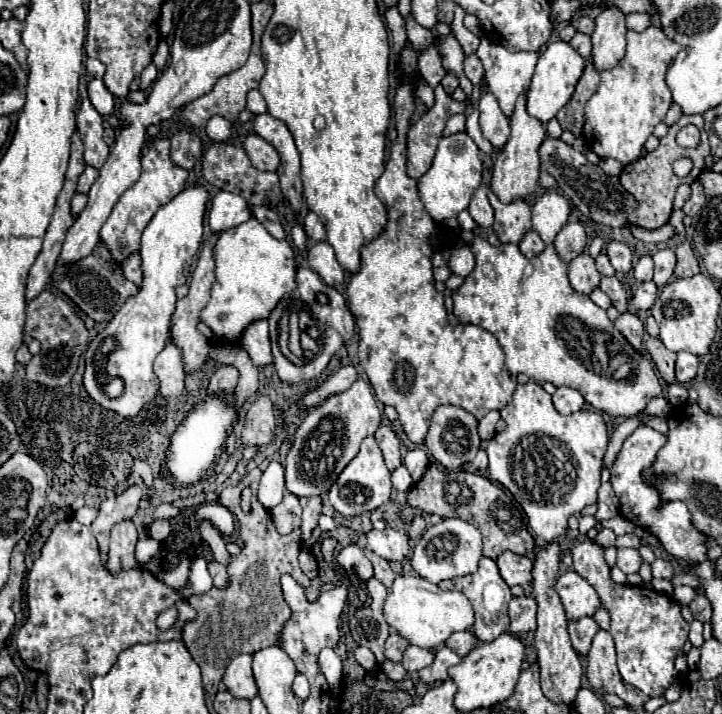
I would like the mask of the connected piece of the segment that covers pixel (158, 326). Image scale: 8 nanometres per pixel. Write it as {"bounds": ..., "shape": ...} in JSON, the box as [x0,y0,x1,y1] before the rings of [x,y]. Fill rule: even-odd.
{"bounds":[84,187,208,417],"shape":[[[188,187],[184,189],[182,193],[178,193],[172,201],[168,201],[166,205],[162,205],[156,215],[152,217],[152,221],[148,223],[148,227],[144,229],[142,233],[142,241],[140,241],[140,255],[142,255],[142,285],[138,289],[136,295],[128,297],[126,303],[120,307],[120,311],[112,317],[112,321],[106,325],[106,329],[102,333],[98,333],[98,337],[94,341],[90,341],[88,345],[88,351],[86,351],[86,371],[84,371],[84,387],[88,391],[88,395],[98,401],[102,407],[110,409],[110,411],[116,411],[118,415],[122,417],[134,417],[136,413],[140,413],[140,409],[148,403],[154,401],[156,393],[158,393],[158,377],[154,375],[152,371],[152,365],[154,365],[154,359],[156,355],[164,349],[164,345],[168,343],[170,339],[170,319],[172,319],[172,313],[174,313],[174,307],[176,307],[176,287],[178,285],[184,285],[186,283],[186,277],[190,273],[190,267],[192,267],[192,261],[194,261],[194,255],[198,253],[200,245],[202,245],[202,221],[204,221],[204,211],[206,211],[206,203],[208,203],[208,191],[204,187]],[[106,337],[114,337],[118,341],[118,349],[112,351],[104,363],[102,369],[94,367],[92,363],[92,357],[94,353],[100,349],[102,341]],[[110,375],[110,377],[120,377],[124,381],[124,393],[116,399],[108,397],[102,389],[102,379]]]}

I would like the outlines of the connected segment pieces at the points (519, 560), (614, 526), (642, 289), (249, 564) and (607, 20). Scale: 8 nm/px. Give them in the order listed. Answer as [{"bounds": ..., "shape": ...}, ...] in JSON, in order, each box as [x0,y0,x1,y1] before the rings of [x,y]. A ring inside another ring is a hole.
[{"bounds":[498,551,532,587],"shape":[[[504,551],[498,559],[498,569],[502,579],[512,587],[512,585],[528,585],[532,581],[532,561],[524,555],[516,555],[512,551]]]},{"bounds":[600,517,660,545],"shape":[[[614,517],[614,519],[600,521],[600,525],[602,525],[602,527],[610,527],[616,535],[624,535],[624,533],[638,533],[642,539],[650,539],[650,543],[652,543],[652,545],[660,545],[654,537],[648,537],[648,535],[644,533],[644,529],[638,529],[632,521],[624,521],[622,517]]]},{"bounds":[632,281,658,311],"shape":[[[646,281],[646,283],[642,283],[642,285],[638,287],[638,291],[634,293],[632,305],[634,305],[636,309],[640,309],[640,311],[648,311],[648,309],[654,305],[656,295],[658,295],[658,287],[654,285],[654,281]]]},{"bounds":[184,467,310,695],"shape":[[[256,467],[246,473],[244,481],[234,487],[226,487],[220,493],[220,503],[228,507],[240,523],[240,535],[244,539],[244,547],[240,555],[232,557],[228,565],[228,585],[212,587],[204,595],[190,595],[188,603],[198,611],[198,617],[184,627],[184,645],[188,647],[192,659],[202,669],[204,689],[214,695],[218,691],[218,683],[222,681],[222,673],[226,665],[244,651],[260,651],[262,647],[270,647],[276,643],[276,637],[282,625],[290,617],[290,609],[282,597],[280,577],[282,573],[292,575],[302,587],[310,585],[310,579],[298,565],[298,553],[302,549],[300,529],[290,535],[278,535],[274,521],[270,519],[270,511],[262,507],[256,497],[258,481],[262,471]],[[244,487],[252,487],[252,511],[244,515],[240,509],[240,493]]]},{"bounds":[592,7,626,71],"shape":[[[606,7],[596,17],[596,29],[592,33],[592,63],[596,71],[608,71],[616,67],[626,51],[626,21],[624,13],[616,7]]]}]

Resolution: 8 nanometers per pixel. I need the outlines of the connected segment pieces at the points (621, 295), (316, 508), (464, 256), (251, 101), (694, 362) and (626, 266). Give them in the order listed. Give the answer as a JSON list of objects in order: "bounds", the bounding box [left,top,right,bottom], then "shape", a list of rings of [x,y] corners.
[{"bounds":[600,277,628,313],"shape":[[[602,277],[600,289],[612,299],[612,305],[618,309],[618,313],[626,313],[626,309],[628,309],[628,291],[616,277]]]},{"bounds":[300,495,322,543],"shape":[[[314,495],[314,497],[302,497],[300,499],[302,503],[302,543],[310,537],[312,529],[318,525],[318,517],[320,517],[320,511],[322,511],[322,497],[320,495]]]},{"bounds":[448,245,474,277],"shape":[[[464,245],[464,247],[456,249],[456,251],[452,253],[450,261],[448,261],[448,267],[452,269],[452,273],[466,277],[466,275],[474,269],[474,255],[472,255],[470,247]]]},{"bounds":[246,89,266,115],"shape":[[[252,89],[252,91],[248,93],[246,109],[248,109],[248,111],[252,111],[254,115],[258,115],[258,113],[266,113],[266,101],[262,99],[262,95],[260,95],[260,91],[258,91],[258,89]]]},{"bounds":[676,351,700,383],"shape":[[[680,351],[678,361],[676,361],[676,379],[678,379],[678,383],[690,383],[696,377],[698,363],[700,363],[700,359],[696,355],[692,355],[688,351]]]},{"bounds":[606,241,632,273],"shape":[[[610,241],[606,245],[606,255],[618,273],[628,273],[632,269],[632,251],[628,249],[628,245],[620,241]]]}]

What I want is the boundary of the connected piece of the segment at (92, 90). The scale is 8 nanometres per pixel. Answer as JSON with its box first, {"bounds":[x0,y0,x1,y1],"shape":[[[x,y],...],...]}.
{"bounds":[88,77,116,115],"shape":[[[94,77],[88,81],[88,99],[90,103],[94,105],[94,109],[100,113],[100,115],[110,115],[116,111],[116,105],[114,105],[114,95],[110,95],[110,91],[106,89],[104,81],[100,77]]]}

